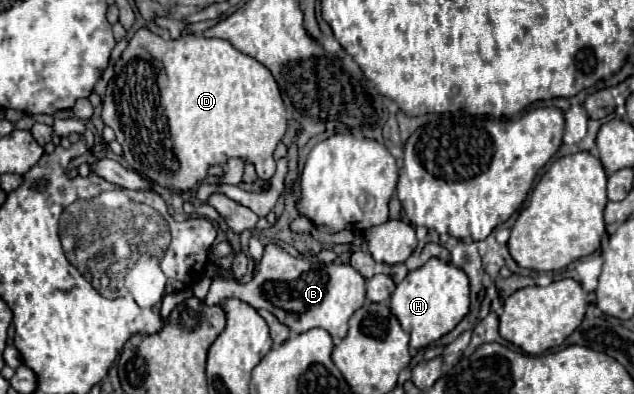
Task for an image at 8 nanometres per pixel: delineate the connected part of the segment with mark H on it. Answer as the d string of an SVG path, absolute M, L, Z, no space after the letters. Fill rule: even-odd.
M430 259L420 269L410 271L406 279L400 285L396 285L390 297L390 311L400 321L402 329L410 333L410 345L414 349L424 349L430 343L438 341L442 335L450 333L468 313L468 307L470 287L466 273L438 259Z

